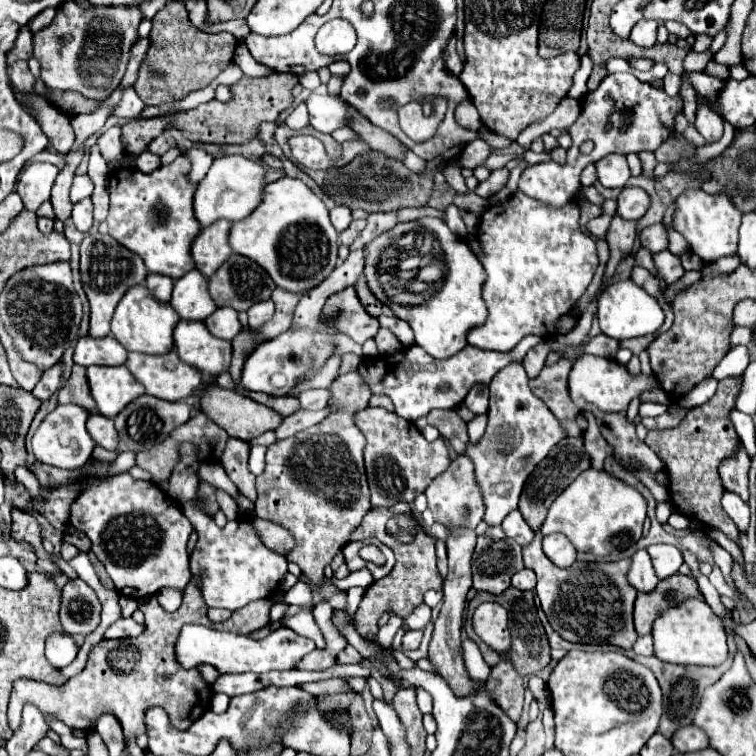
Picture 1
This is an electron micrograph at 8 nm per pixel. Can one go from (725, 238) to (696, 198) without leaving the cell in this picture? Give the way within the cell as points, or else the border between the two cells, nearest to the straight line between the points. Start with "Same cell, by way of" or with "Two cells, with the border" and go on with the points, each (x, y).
Same cell, by way of (708, 221)

